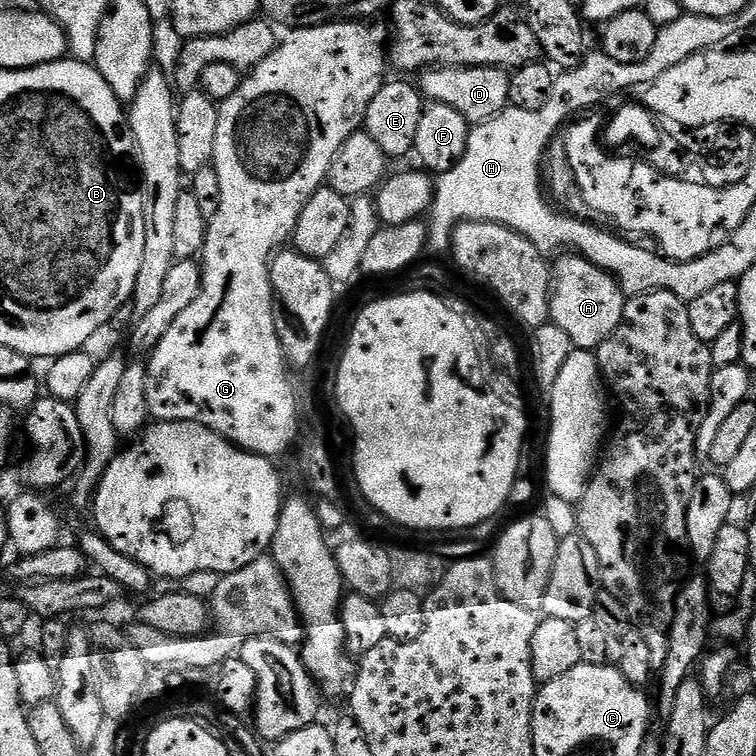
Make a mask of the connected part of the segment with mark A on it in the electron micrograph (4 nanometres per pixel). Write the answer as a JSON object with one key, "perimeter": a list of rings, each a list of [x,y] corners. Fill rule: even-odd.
{"perimeter":[[[560,254],[555,260],[550,268],[552,291],[548,297],[551,323],[562,326],[562,330],[570,334],[573,349],[595,350],[622,322],[626,303],[624,291],[616,277],[585,256]]]}

